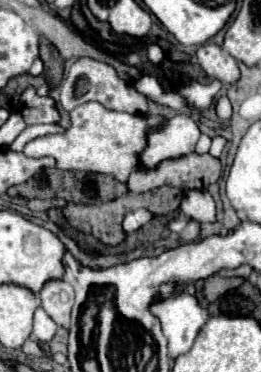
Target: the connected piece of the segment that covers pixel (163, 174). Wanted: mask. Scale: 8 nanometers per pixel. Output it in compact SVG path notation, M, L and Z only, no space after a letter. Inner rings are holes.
M190 152L178 158L162 160L156 168L144 168L138 164L128 178L128 190L148 192L152 188L170 184L186 192L190 188L208 188L220 178L220 174L222 164L218 158Z

